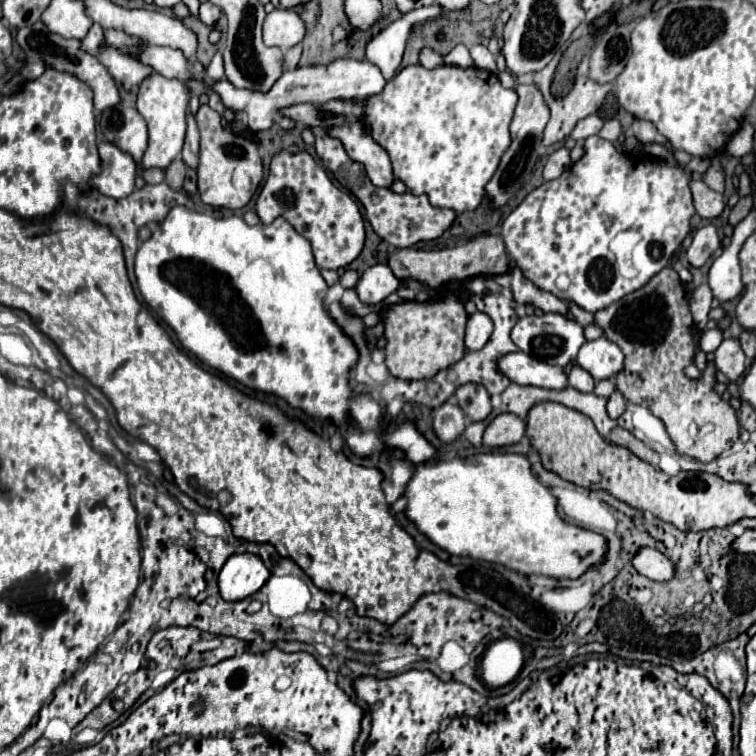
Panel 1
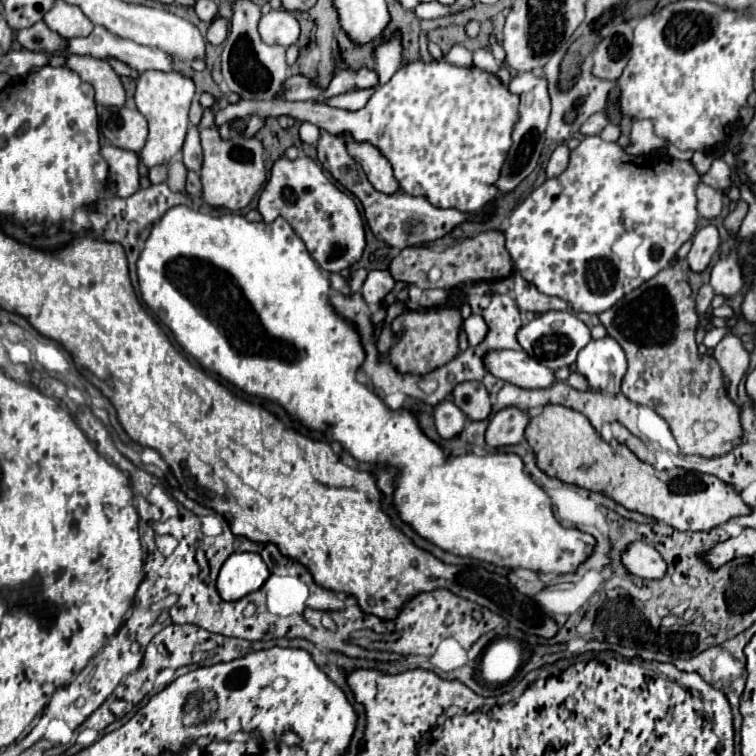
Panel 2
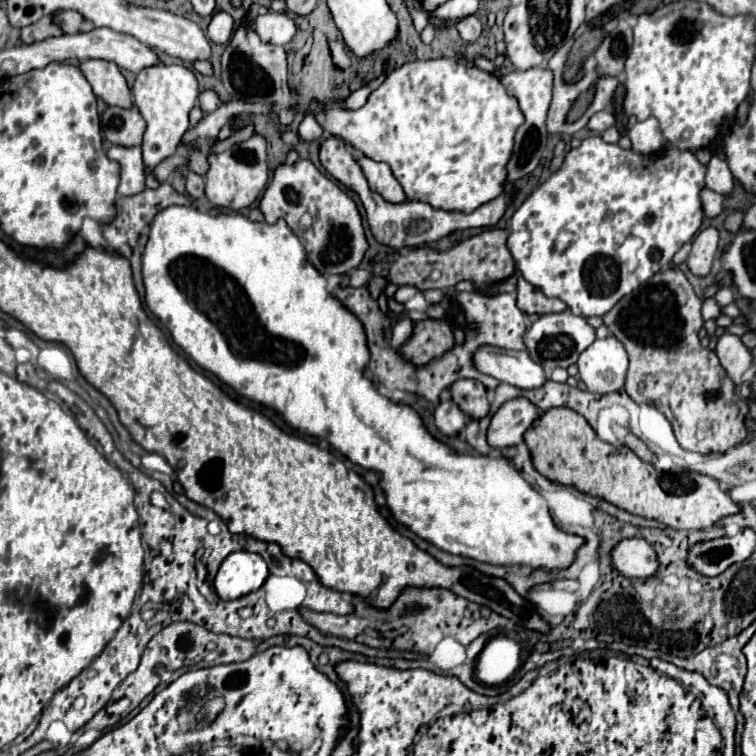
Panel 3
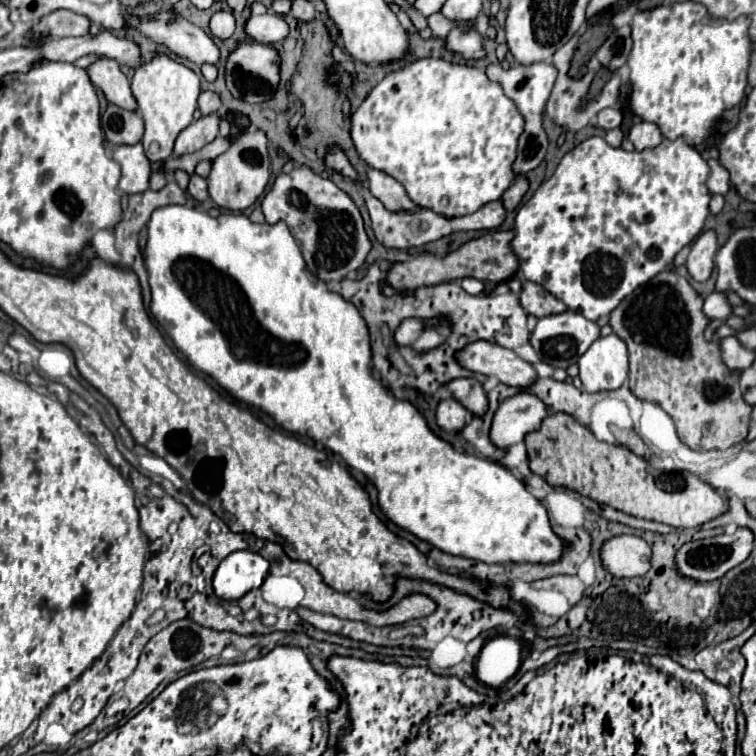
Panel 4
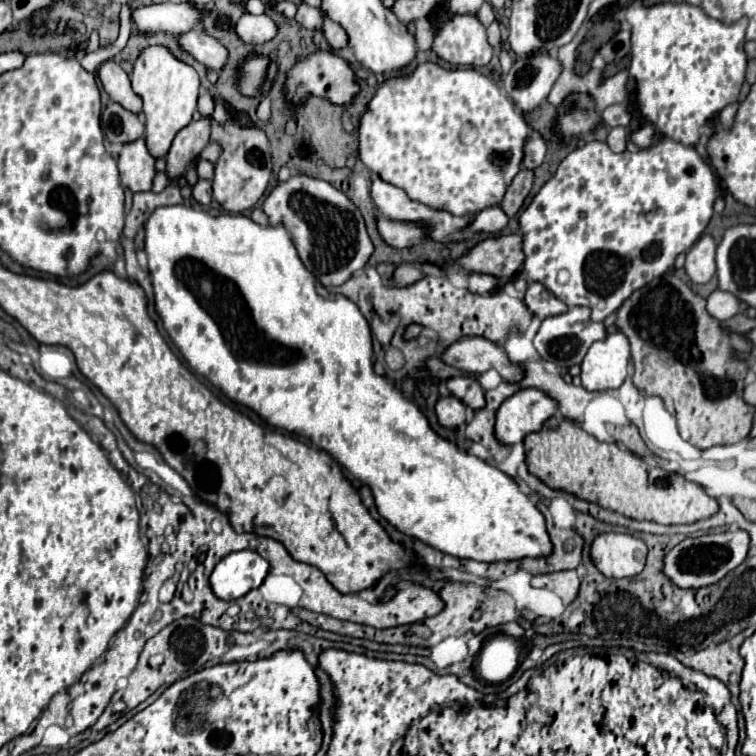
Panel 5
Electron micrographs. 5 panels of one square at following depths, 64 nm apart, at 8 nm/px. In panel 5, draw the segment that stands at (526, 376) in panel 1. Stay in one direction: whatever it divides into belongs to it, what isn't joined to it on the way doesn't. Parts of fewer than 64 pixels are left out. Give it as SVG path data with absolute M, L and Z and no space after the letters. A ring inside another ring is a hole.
M472 336L464 338L456 344L452 344L444 354L442 360L458 370L470 372L470 374L482 374L488 370L498 370L504 382L518 384L524 378L524 368L520 364L510 362L508 354L494 342Z

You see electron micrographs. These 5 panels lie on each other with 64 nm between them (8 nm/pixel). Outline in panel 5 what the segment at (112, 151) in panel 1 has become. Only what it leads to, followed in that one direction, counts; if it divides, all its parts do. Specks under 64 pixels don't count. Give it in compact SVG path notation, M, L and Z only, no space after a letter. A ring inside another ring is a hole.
M144 138L124 144L118 154L118 170L122 186L130 188L132 192L144 192L152 188L152 178L156 174L154 158L148 154Z

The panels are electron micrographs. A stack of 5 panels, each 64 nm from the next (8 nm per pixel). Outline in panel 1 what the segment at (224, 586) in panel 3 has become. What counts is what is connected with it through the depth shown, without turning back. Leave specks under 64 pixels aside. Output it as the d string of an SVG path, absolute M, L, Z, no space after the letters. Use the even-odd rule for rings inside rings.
M244 552L228 558L218 576L218 586L224 600L238 602L258 592L268 578L270 572L262 560L254 554Z

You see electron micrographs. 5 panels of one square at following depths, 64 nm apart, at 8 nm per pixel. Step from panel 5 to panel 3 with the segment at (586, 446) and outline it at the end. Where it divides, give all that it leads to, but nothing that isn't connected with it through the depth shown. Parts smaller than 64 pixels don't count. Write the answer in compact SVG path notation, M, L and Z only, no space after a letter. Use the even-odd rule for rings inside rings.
M550 408L550 410L542 412L534 420L532 428L528 428L528 432L524 434L524 442L530 448L534 468L548 480L560 482L566 486L576 486L580 492L604 498L632 514L638 514L644 518L654 518L674 530L704 530L704 528L714 526L722 518L726 518L730 514L738 514L742 510L740 504L734 502L728 496L728 492L720 488L718 480L698 474L698 472L688 472L688 470L686 472L682 470L680 474L678 472L660 474L652 464L642 462L630 448L626 448L626 446L616 448L612 444L602 442L596 436L596 432L592 430L592 426L584 420L584 416L580 416L578 412L572 412L570 408Z

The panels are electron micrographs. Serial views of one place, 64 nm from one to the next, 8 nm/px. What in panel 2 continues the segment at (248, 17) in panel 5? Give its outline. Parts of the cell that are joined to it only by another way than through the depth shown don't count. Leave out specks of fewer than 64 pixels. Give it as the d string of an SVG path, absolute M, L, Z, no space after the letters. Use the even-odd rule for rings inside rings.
M270 10L260 20L260 36L266 44L292 46L300 38L300 24L288 10Z

